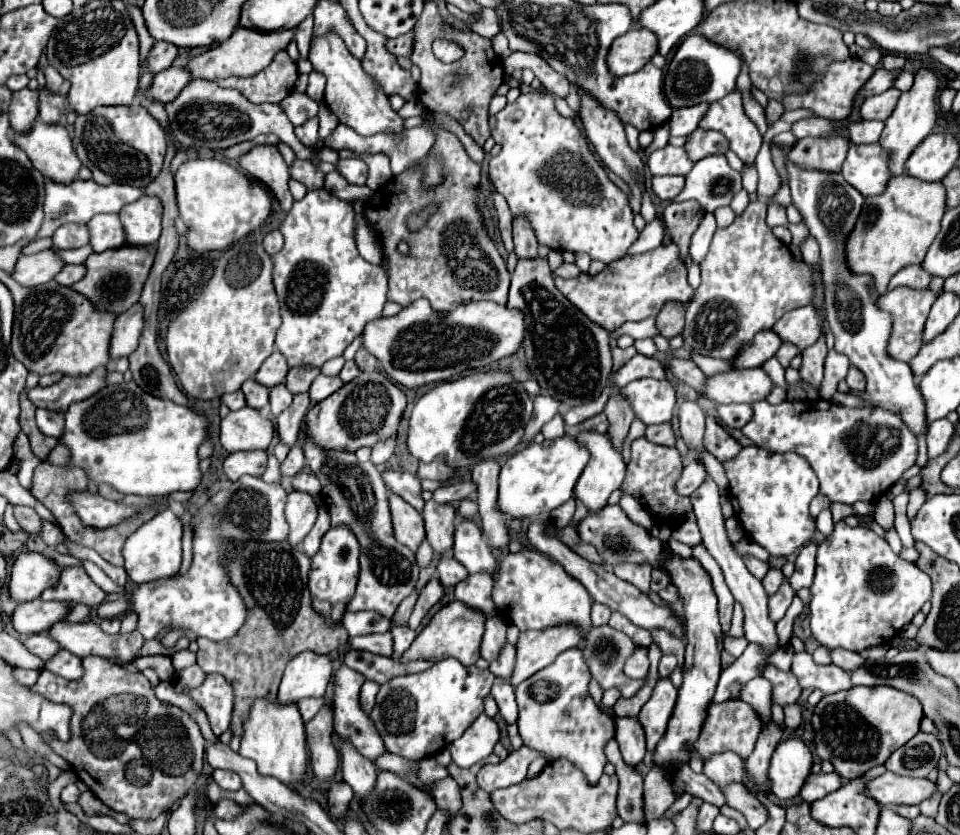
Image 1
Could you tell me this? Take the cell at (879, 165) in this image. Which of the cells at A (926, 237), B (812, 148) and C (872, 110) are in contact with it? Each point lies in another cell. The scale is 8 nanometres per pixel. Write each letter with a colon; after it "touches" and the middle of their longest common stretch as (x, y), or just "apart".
A: touches (881, 192)
B: touches (845, 157)
C: apart

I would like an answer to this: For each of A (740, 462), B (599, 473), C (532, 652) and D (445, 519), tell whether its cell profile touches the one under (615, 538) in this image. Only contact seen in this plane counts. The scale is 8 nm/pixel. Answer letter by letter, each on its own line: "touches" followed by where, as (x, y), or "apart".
A: apart
B: touches (597, 510)
C: apart
D: apart

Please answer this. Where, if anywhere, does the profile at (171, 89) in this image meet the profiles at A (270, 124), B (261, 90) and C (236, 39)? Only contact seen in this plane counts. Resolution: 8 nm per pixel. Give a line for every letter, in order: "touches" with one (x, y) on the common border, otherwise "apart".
A: touches (178, 93)
B: apart
C: touches (188, 72)

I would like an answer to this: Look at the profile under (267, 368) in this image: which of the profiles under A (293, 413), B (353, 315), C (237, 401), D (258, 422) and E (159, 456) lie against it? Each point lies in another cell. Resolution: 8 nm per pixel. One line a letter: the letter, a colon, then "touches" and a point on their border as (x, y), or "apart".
A: apart
B: touches (283, 356)
C: apart
D: apart
E: apart

